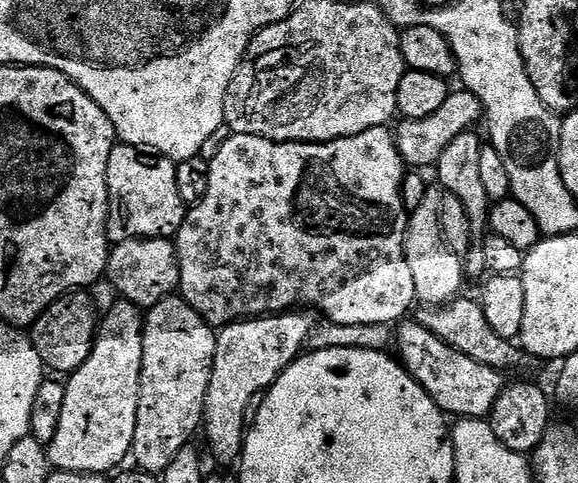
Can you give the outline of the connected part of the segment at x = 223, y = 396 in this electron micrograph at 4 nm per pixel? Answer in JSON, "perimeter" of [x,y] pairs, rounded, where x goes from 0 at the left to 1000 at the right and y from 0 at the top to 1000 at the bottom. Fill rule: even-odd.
{"perimeter":[[[509,640],[426,656],[374,687],[372,747],[355,824],[351,901],[355,892],[362,934],[379,957],[408,961],[415,952],[427,890],[424,857],[434,822],[464,810],[467,797],[522,733],[545,683],[540,656],[533,642]]]}

